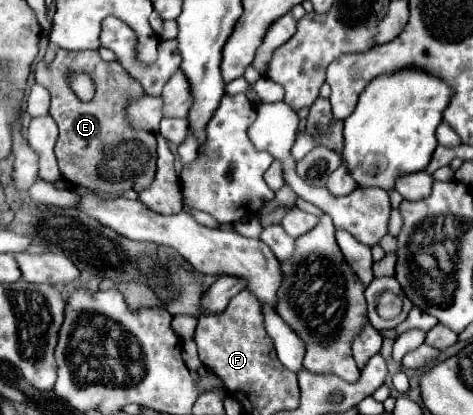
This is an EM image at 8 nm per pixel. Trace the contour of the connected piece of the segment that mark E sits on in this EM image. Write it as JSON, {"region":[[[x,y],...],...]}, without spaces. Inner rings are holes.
{"region":[[[86,50],[78,54],[58,52],[52,64],[46,66],[44,62],[40,62],[34,74],[36,74],[36,82],[44,86],[52,96],[50,116],[56,120],[58,130],[60,130],[60,136],[56,142],[56,158],[58,158],[58,168],[62,172],[62,178],[66,178],[74,186],[84,186],[84,188],[106,192],[106,194],[126,192],[126,190],[140,192],[152,182],[152,176],[156,174],[156,136],[152,132],[130,126],[128,116],[126,116],[126,106],[132,100],[138,100],[144,96],[144,88],[140,86],[136,78],[132,78],[118,62],[104,62],[96,50],[92,52]],[[68,72],[92,72],[94,74],[98,82],[98,90],[90,102],[82,102],[76,98],[74,92],[70,92],[68,82],[66,82]]]}

